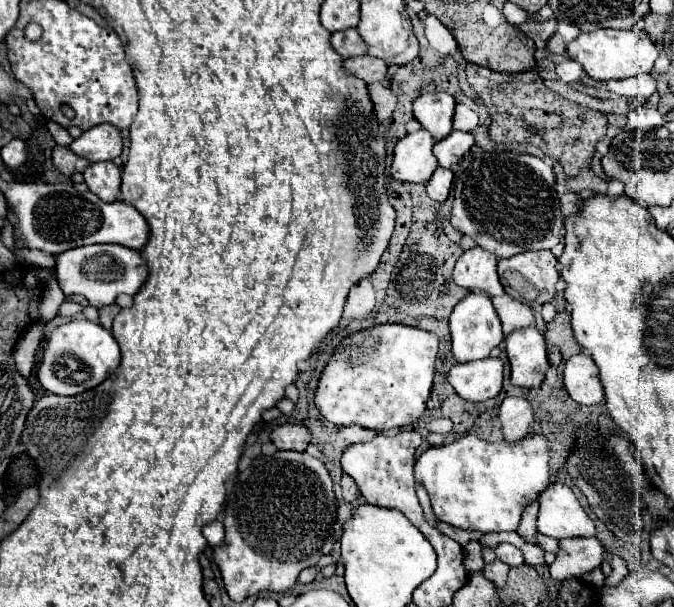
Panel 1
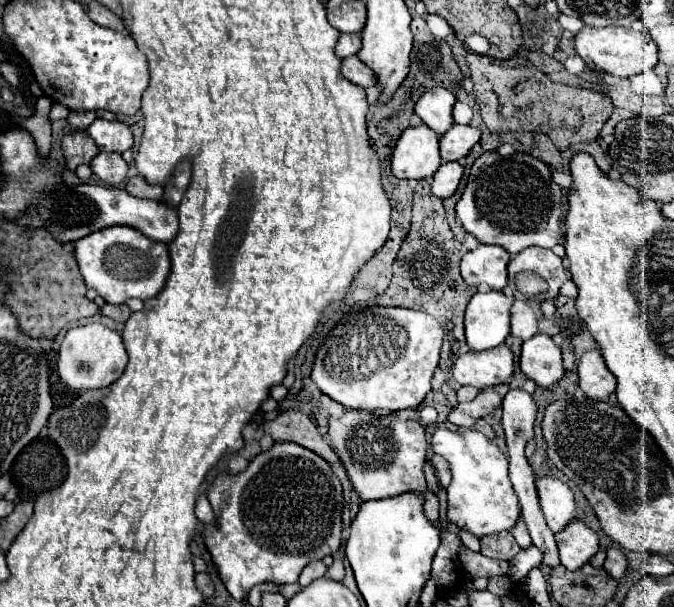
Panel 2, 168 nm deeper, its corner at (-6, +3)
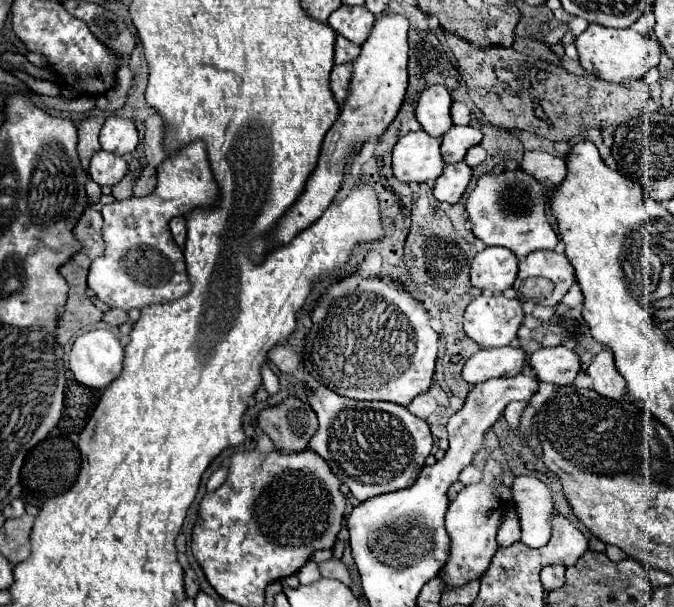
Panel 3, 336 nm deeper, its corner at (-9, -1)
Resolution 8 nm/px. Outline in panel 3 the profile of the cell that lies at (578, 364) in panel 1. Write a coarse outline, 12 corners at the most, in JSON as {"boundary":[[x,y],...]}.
{"boundary":[[610,349],[598,353],[586,373],[592,389],[608,399],[626,385]]}

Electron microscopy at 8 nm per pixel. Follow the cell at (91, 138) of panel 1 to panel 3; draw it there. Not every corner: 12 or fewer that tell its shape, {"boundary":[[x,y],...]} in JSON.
{"boundary":[[108,117],[100,131],[104,151],[126,155],[138,145],[130,119]]}

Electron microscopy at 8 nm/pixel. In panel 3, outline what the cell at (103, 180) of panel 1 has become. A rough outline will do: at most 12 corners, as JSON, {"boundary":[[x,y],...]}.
{"boundary":[[98,151],[88,173],[98,185],[112,187],[126,177],[120,155]]}

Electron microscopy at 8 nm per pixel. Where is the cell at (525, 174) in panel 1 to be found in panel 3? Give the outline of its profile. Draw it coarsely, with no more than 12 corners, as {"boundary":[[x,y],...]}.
{"boundary":[[518,167],[484,173],[466,211],[480,241],[522,261],[554,249],[548,189]]}

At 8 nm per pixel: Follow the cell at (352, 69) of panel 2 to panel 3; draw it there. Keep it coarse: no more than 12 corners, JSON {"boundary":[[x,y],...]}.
{"boundary":[[352,63],[332,69],[330,87],[340,105],[350,91]]}

